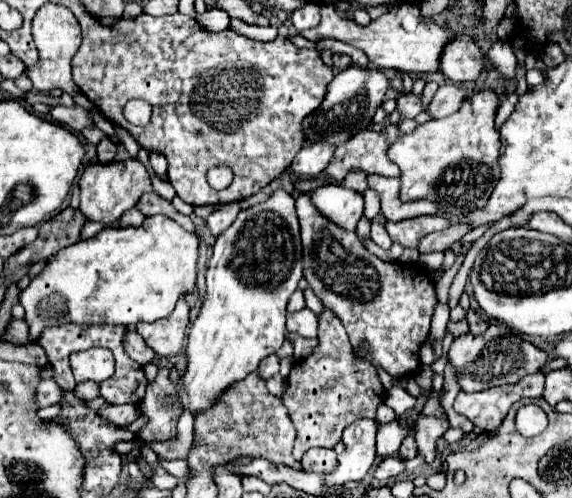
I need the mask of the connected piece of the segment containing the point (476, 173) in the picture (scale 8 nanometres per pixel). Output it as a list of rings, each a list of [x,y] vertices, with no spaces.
[[[490,90],[474,92],[472,100],[466,98],[458,112],[440,120],[430,120],[426,124],[420,124],[416,126],[414,132],[400,136],[388,148],[388,158],[400,168],[400,200],[408,202],[408,200],[426,198],[434,202],[438,210],[442,214],[448,214],[450,218],[462,218],[462,214],[484,208],[498,182],[500,134],[494,128],[496,106],[498,106],[498,98],[494,92]]]

